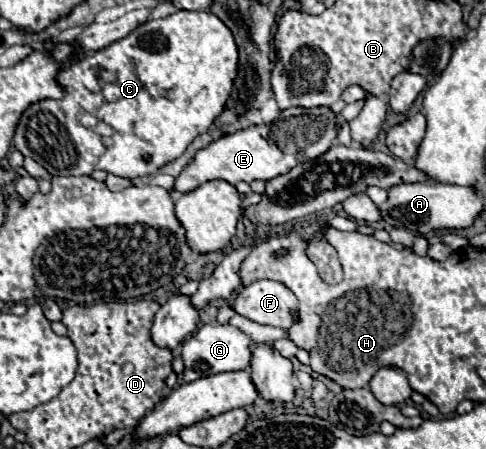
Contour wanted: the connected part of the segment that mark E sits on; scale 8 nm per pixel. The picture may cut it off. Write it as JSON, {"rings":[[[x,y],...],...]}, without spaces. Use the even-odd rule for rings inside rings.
{"rings":[[[288,108],[282,110],[280,116],[282,118],[274,120],[272,124],[244,128],[240,132],[222,136],[206,148],[198,150],[194,160],[176,178],[174,190],[182,194],[192,192],[192,188],[198,188],[208,180],[226,180],[230,184],[240,180],[248,184],[252,180],[266,182],[286,174],[296,164],[318,158],[332,146],[332,140],[336,138],[336,114],[330,108]]]}

